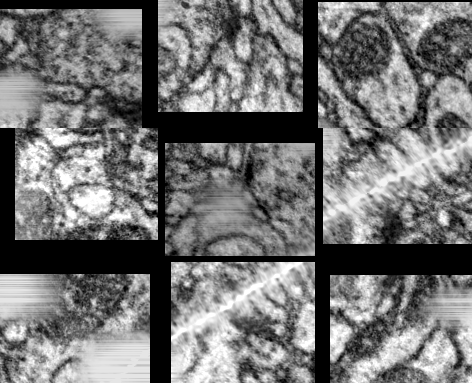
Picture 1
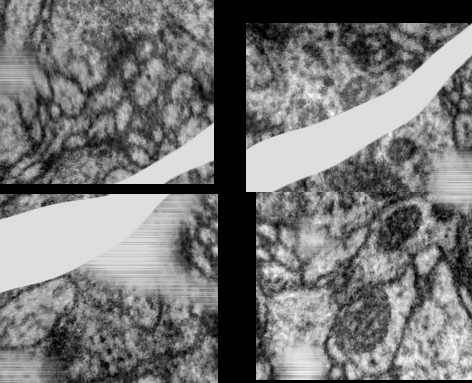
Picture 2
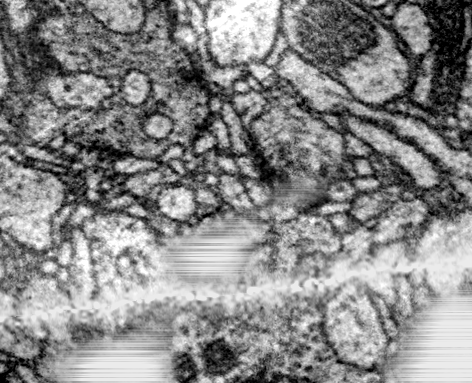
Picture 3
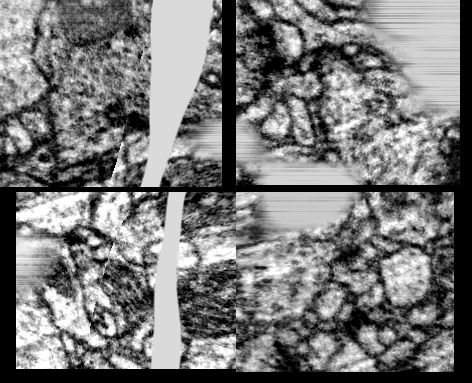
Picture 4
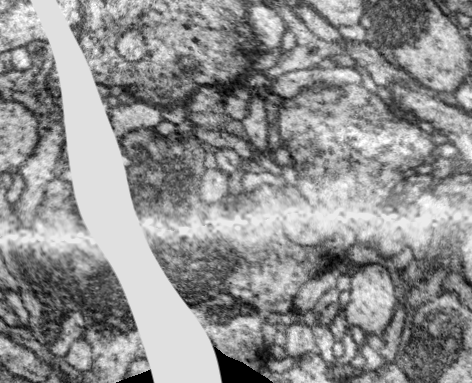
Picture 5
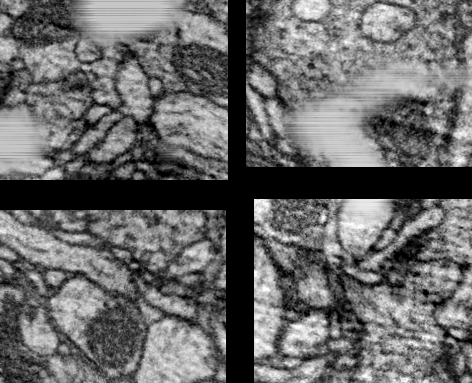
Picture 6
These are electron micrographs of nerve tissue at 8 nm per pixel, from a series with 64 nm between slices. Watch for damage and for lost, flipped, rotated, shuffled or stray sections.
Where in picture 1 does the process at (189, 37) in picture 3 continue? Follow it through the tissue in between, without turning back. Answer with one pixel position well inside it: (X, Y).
(242, 40)

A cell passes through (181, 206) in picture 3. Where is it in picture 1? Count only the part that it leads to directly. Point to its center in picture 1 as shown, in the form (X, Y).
(181, 202)

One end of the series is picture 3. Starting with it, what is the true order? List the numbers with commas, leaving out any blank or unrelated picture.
3, 2, 6, 5, 4, 1

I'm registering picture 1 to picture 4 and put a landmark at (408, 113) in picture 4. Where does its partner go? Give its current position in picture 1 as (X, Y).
(333, 167)

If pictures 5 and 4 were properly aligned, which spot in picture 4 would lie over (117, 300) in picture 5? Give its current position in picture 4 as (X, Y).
(203, 304)

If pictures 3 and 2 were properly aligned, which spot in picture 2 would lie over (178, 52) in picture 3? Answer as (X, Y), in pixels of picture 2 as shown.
(41, 179)

